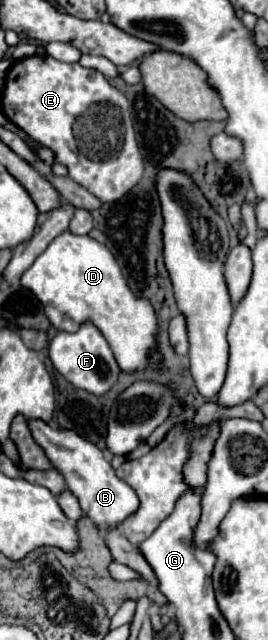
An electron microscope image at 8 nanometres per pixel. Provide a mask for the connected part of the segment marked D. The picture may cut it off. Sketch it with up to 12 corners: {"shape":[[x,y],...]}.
{"shape":[[63,231],[21,275],[59,331],[91,321],[123,373],[163,367],[153,305]]}

